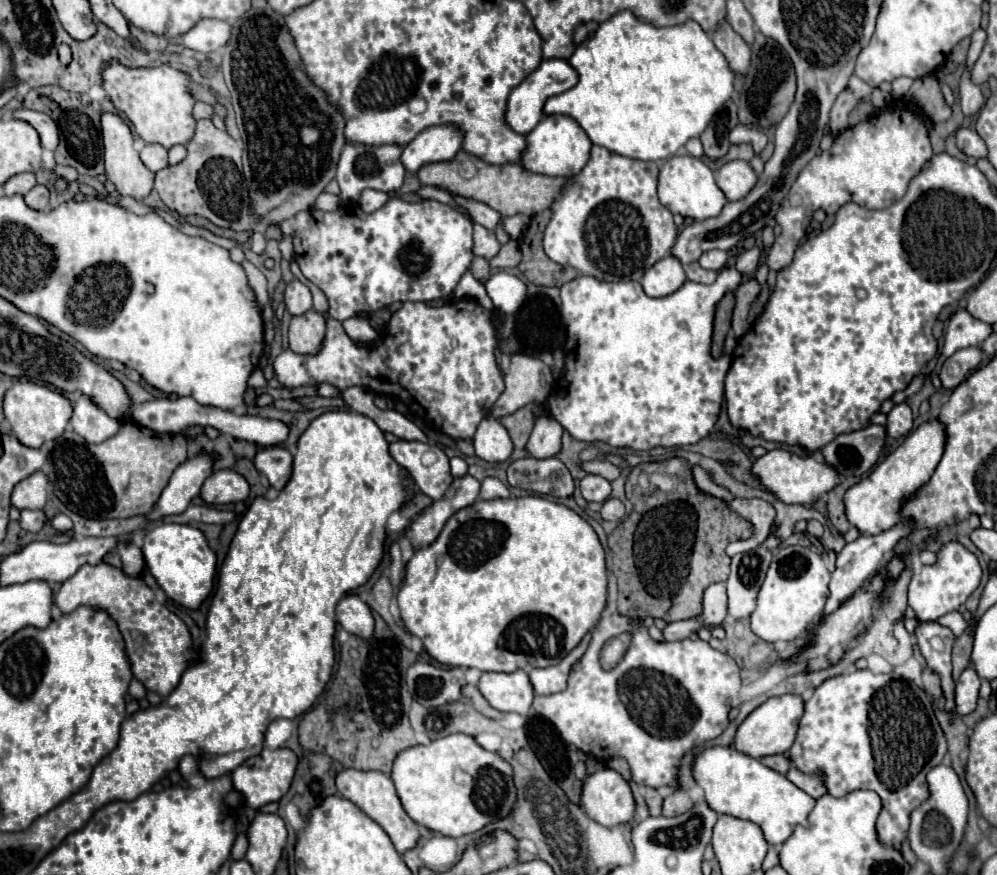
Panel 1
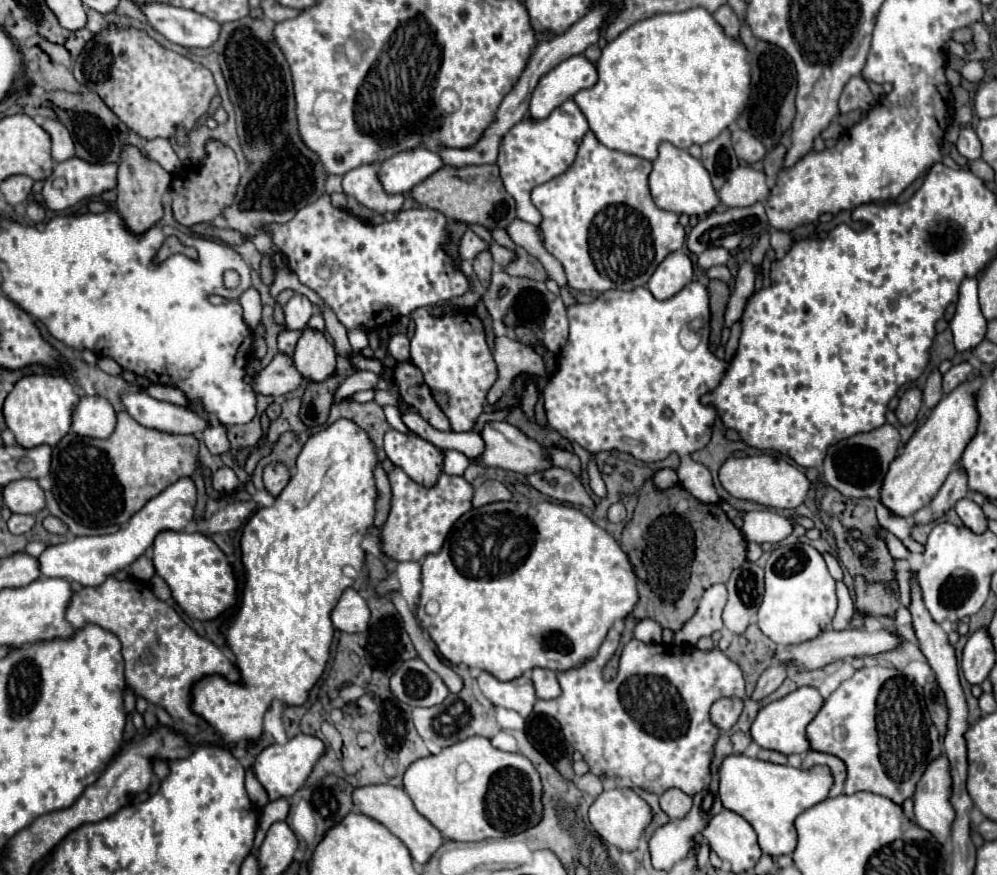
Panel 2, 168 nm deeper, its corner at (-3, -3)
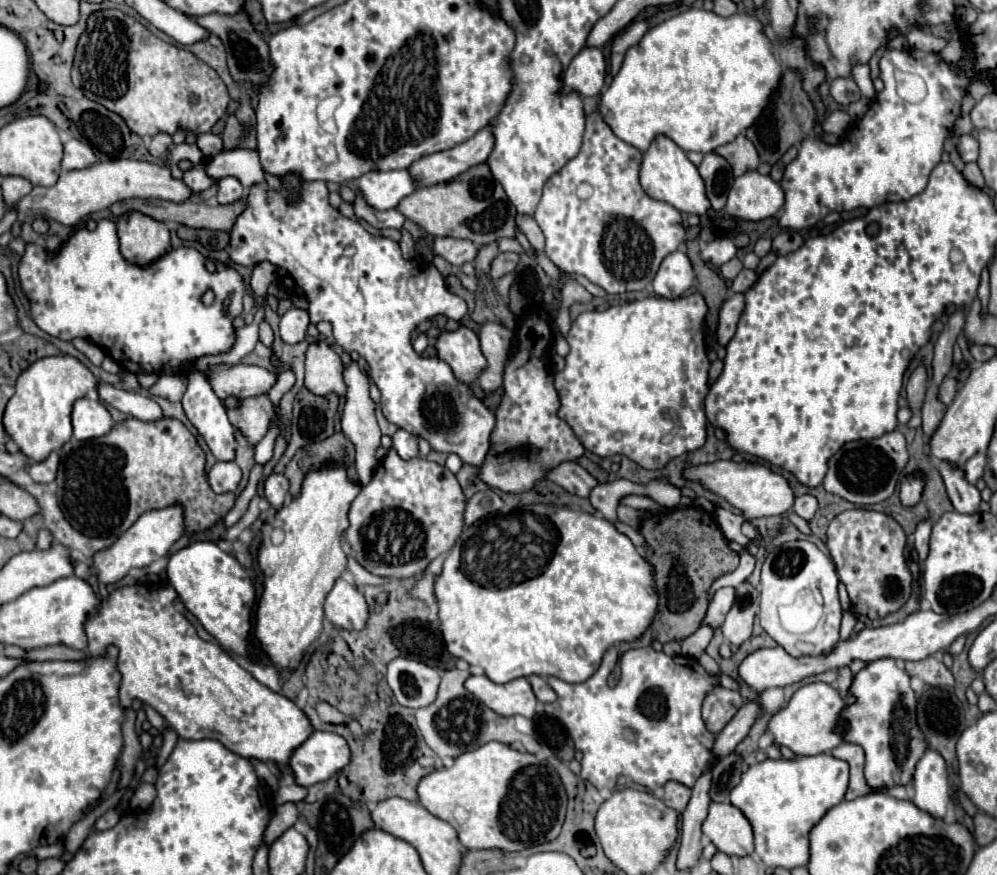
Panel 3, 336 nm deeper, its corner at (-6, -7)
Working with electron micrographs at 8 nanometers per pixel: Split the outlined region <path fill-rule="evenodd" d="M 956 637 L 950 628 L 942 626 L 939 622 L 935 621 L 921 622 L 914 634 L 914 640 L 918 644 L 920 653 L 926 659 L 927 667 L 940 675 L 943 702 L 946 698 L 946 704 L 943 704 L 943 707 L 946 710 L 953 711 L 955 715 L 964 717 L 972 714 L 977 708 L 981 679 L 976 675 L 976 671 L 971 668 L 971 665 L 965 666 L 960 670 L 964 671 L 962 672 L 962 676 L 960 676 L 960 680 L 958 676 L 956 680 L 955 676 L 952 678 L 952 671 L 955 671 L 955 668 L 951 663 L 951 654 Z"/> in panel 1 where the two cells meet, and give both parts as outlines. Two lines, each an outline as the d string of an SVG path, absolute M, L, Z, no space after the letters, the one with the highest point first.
M935 621L921 622L914 634L914 640L926 659L927 667L940 675L943 702L946 698L943 707L953 712L955 676L952 678L952 671L955 671L955 668L951 663L951 654L956 637L950 628Z
M971 665L962 668L962 676L960 680L958 676L955 680L954 702L955 702L955 715L960 717L972 714L977 708L978 691L981 686L981 679L976 675L976 671L971 668Z

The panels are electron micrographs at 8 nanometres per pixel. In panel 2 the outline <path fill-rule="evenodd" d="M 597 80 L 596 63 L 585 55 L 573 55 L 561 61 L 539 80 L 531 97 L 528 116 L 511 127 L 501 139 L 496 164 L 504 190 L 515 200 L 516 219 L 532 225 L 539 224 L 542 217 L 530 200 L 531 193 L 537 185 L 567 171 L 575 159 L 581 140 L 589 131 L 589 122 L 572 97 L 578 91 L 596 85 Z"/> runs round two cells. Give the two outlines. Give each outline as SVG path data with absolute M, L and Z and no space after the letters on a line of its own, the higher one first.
M573 55L561 61L554 69L545 74L533 91L528 118L533 121L545 119L553 109L567 99L597 84L598 70L596 63L585 55Z
M567 99L562 105L553 109L545 119L533 121L526 117L503 136L496 164L499 167L504 190L515 200L516 219L532 225L539 224L542 217L530 200L533 189L567 171L587 131L589 122L581 108L573 99Z

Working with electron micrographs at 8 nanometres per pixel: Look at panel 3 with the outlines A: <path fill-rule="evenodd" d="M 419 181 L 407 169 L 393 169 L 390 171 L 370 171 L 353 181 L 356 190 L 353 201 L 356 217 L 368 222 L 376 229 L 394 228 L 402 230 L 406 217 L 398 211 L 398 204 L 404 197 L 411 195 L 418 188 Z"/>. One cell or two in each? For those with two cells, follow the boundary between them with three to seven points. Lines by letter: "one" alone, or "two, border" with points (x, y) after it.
A: two, border (356, 191), (362, 195), (368, 205), (375, 209), (397, 208)

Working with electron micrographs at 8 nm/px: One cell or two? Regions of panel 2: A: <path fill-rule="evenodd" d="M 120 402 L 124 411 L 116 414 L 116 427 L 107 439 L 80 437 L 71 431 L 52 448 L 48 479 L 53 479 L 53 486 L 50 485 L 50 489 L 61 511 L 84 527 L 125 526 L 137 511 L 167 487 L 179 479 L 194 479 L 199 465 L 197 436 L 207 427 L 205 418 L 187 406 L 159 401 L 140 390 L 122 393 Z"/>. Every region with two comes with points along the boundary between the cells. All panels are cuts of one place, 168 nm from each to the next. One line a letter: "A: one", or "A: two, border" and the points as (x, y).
A: two, border (124, 410), (137, 422), (149, 428), (164, 430), (173, 434), (193, 433), (197, 435)

